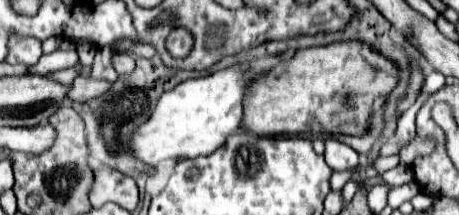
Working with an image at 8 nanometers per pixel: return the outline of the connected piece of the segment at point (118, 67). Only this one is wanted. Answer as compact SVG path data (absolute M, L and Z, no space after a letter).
M115 53L111 57L111 63L113 63L113 67L115 67L115 71L119 75L123 75L123 73L127 73L127 71L131 71L135 67L135 59L131 55L125 55L125 53Z

